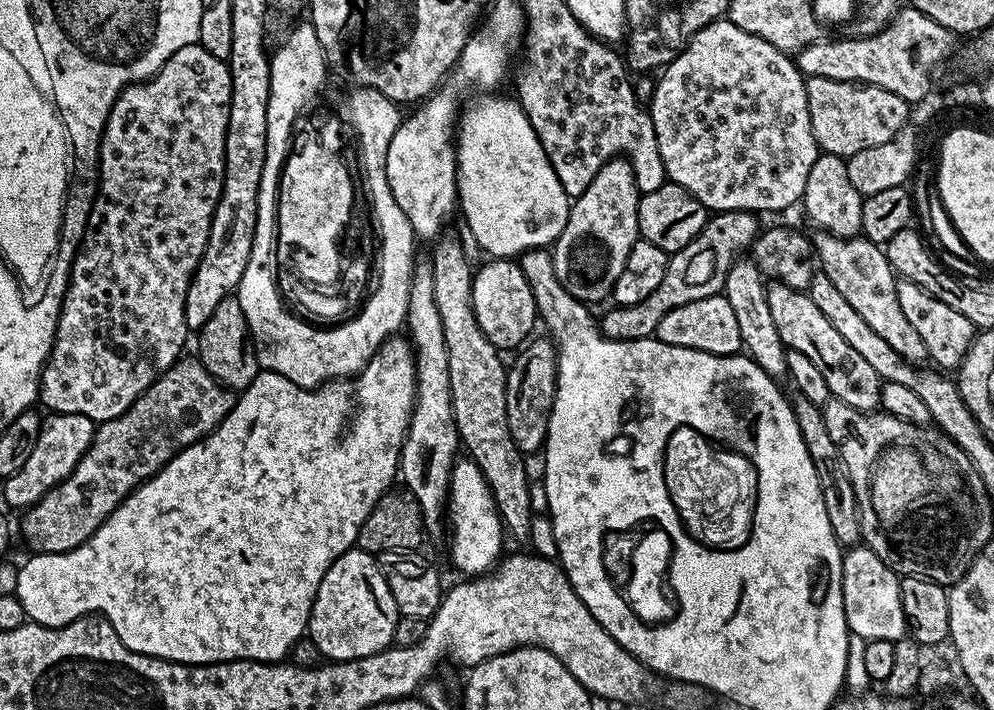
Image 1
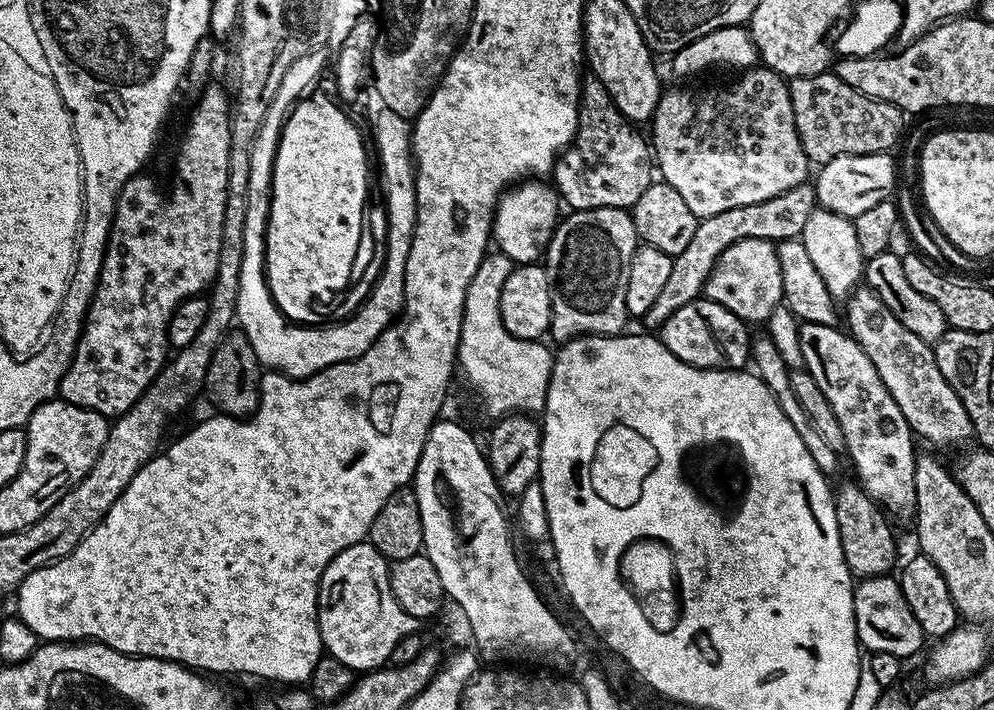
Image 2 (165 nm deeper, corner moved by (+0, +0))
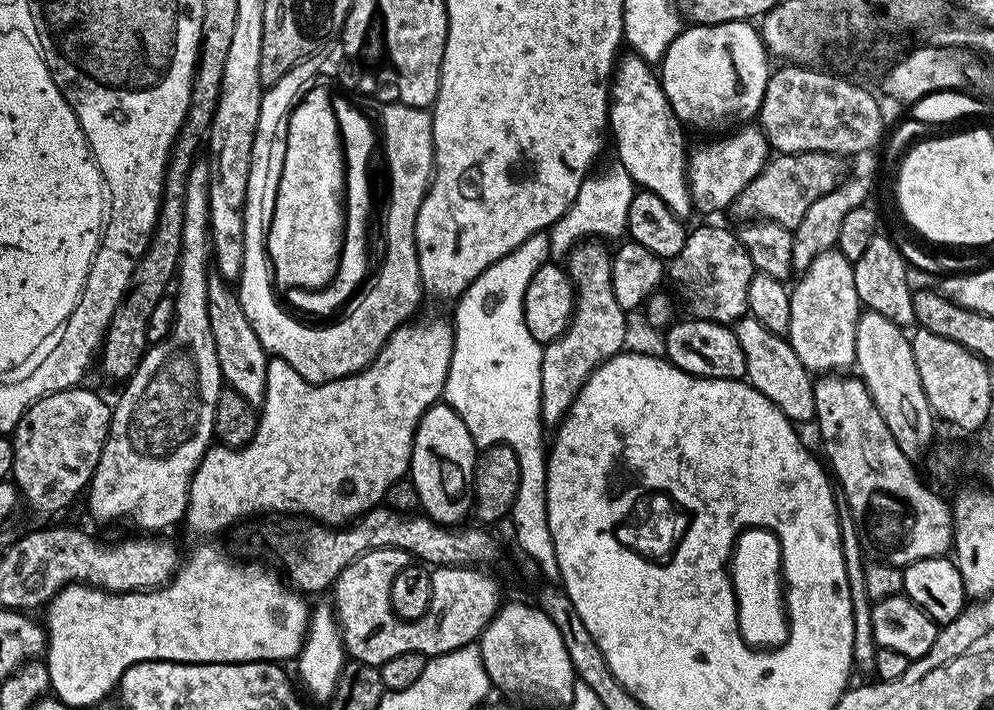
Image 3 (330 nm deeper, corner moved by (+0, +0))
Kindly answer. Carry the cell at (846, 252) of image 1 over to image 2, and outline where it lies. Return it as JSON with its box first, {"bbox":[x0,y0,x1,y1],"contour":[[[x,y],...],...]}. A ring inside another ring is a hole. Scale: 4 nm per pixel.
{"bbox":[847,286,973,448],"contour":[[[857,286],[847,297],[848,325],[847,331],[856,340],[874,362],[874,370],[878,370],[878,378],[890,390],[890,398],[898,402],[898,410],[912,427],[913,433],[940,448],[952,448],[955,444],[964,444],[973,439],[970,414],[966,414],[966,406],[958,398],[954,386],[942,378],[942,370],[938,370],[936,353],[933,345],[922,342],[918,334],[910,334],[890,310],[886,310],[886,302],[874,294],[867,286]]]}

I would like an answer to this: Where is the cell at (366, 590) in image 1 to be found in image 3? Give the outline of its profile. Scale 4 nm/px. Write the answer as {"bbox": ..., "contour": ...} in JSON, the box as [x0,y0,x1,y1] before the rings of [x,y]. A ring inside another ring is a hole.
{"bbox":[330,548,440,666],"contour":[[[401,548],[370,550],[354,558],[354,562],[350,562],[350,566],[346,566],[342,574],[338,574],[335,584],[330,589],[332,595],[330,604],[335,611],[336,622],[340,626],[344,651],[351,659],[379,666],[390,658],[395,658],[397,654],[417,652],[426,657],[436,656],[436,648],[440,648],[440,628],[436,628],[436,608],[428,608],[427,614],[417,620],[401,620],[390,602],[390,586],[394,586],[394,578],[398,578],[398,574],[403,568],[408,567],[409,563],[409,553],[403,552]]]}

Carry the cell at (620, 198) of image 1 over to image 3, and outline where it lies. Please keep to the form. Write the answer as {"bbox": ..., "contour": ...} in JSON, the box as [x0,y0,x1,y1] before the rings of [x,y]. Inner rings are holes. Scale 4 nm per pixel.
{"bbox":[540,239,627,430],"contour":[[[585,239],[573,245],[566,257],[566,271],[572,279],[576,303],[572,317],[568,319],[567,330],[557,340],[543,345],[540,418],[548,430],[560,427],[590,374],[619,352],[625,351],[623,338],[626,335],[627,315],[624,308],[618,306],[618,298],[614,298],[612,252],[603,246],[599,239]]]}

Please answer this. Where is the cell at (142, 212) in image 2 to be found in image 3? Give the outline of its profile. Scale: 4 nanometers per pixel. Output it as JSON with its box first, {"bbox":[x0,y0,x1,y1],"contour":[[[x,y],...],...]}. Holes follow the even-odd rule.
{"bbox":[208,274,270,406],"contour":[[[215,274],[208,277],[208,313],[212,323],[212,333],[216,343],[216,357],[220,363],[220,375],[246,402],[253,406],[263,405],[266,390],[266,370],[270,359],[262,342],[258,342],[258,334],[250,326],[246,314],[240,305],[240,297],[232,292],[222,277]]]}

